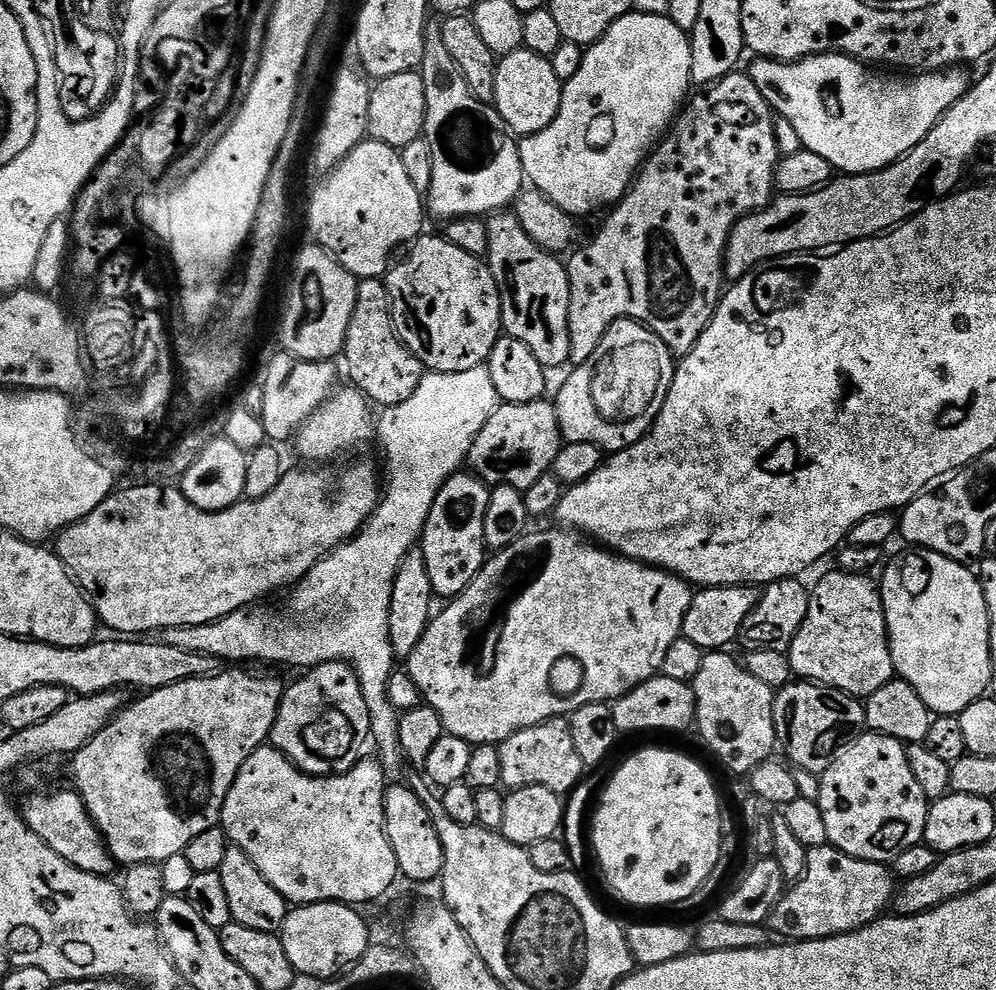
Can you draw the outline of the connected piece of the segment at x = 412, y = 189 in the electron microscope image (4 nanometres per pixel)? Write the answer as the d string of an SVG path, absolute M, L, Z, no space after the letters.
M365 138L354 150L350 150L350 154L342 163L336 168L333 168L332 171L327 173L321 180L324 181L321 182L320 189L313 194L312 201L308 204L308 224L312 227L313 234L316 235L315 243L319 245L319 247L331 252L332 255L335 256L336 261L343 266L351 276L355 276L360 280L375 280L383 277L393 263L394 257L392 257L392 251L394 251L395 248L402 247L401 249L403 249L405 246L411 245L413 241L421 235L422 229L420 229L420 227L424 224L424 216L426 217L426 204L422 199L422 193L414 186L414 182L410 182L410 177L406 174L406 166L402 166L400 152L377 140Z

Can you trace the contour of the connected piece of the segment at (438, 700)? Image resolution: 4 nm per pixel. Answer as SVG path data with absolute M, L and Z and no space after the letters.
M563 526L555 527L549 532L529 531L518 542L495 553L474 578L474 582L470 582L468 589L462 595L449 599L445 603L448 605L433 615L418 646L414 646L412 653L407 656L406 670L410 678L418 682L418 690L424 696L424 703L438 710L447 735L462 738L473 746L477 744L498 746L503 740L510 738L510 734L518 734L518 730L538 726L555 716L567 717L590 702L599 704L615 702L626 695L631 688L636 688L657 675L663 666L666 652L682 636L686 610L694 595L693 585L673 572L665 572L662 568L653 568L651 564L643 564L628 556L621 556L585 538L575 530Z

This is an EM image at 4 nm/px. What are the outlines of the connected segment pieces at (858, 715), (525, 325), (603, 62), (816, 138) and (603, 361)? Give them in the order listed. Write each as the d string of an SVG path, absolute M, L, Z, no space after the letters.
M793 682L779 689L772 701L772 709L776 738L779 747L784 747L783 755L795 767L817 774L823 774L846 742L861 735L866 728L864 705L857 697L815 682Z
M504 210L493 215L488 220L488 233L490 242L486 263L500 288L500 323L503 331L507 335L518 338L518 342L526 342L534 358L538 358L538 362L542 362L546 370L560 368L564 363L569 363L573 357L570 354L570 322L568 321L570 282L565 261L563 259L560 261L559 255L547 252L542 246L536 245L511 211Z
M635 10L627 12L622 18L618 18L618 22L614 22L614 26L610 26L610 30L606 30L606 34L601 40L596 41L585 51L582 58L582 70L578 70L578 74L574 74L574 78L570 78L564 84L562 106L558 110L554 122L550 122L550 126L546 126L546 130L536 132L533 136L525 136L519 141L520 157L522 158L527 183L533 189L544 194L550 202L556 203L561 210L568 213L569 217L572 218L584 216L587 212L596 212L599 208L605 207L604 209L607 209L609 206L619 204L620 199L632 187L632 182L636 179L644 161L652 155L654 149L664 139L681 111L686 100L684 80L686 84L686 33L667 14L655 16Z
M827 52L821 56L808 56L804 60L753 59L750 75L758 94L766 98L777 117L794 126L803 151L813 152L826 158L837 173L861 176L867 172L880 172L896 160L903 160L909 152L934 130L936 123L968 92L970 79L963 67L945 68L939 72L925 71L912 74L909 80L900 76L879 76L871 67L865 66L852 56L841 56L838 52Z
M619 320L610 326L594 354L583 357L580 364L564 380L564 385L554 395L558 426L564 444L590 442L605 453L621 452L641 440L658 418L666 402L666 394L676 373L677 361L672 351L647 326L638 320Z

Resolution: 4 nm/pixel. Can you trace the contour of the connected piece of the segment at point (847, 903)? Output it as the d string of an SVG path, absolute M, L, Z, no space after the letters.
M831 846L813 848L808 854L807 872L785 891L766 924L788 942L841 936L881 919L889 911L897 888L893 873L885 865L847 856Z

